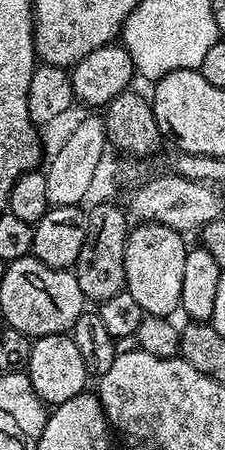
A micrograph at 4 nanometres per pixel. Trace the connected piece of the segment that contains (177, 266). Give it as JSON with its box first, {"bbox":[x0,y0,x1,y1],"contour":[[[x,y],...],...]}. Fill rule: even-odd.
{"bbox":[125,222,187,316],"contour":[[[142,222],[130,229],[125,249],[125,289],[129,291],[131,296],[135,296],[139,308],[143,308],[146,315],[169,316],[172,315],[172,310],[176,311],[181,305],[183,260],[187,249],[187,243],[181,238],[184,238],[182,231],[160,226],[157,222]]]}

